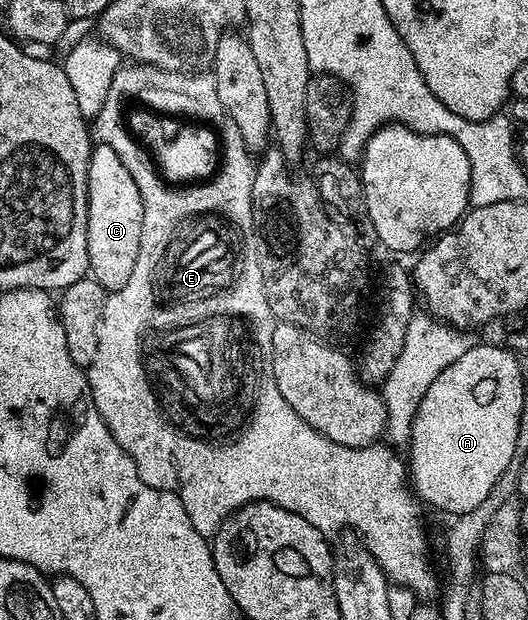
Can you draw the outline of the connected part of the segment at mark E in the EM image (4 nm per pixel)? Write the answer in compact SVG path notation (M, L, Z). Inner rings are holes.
M141 64L119 65L116 76L112 80L112 88L108 88L108 100L104 100L104 108L100 108L98 115L92 119L92 138L95 143L110 146L112 152L116 152L116 156L120 156L124 168L128 168L128 172L132 172L132 180L136 180L136 188L140 188L140 200L144 204L144 224L142 225L140 246L146 246L146 250L140 250L136 256L136 264L132 267L132 276L128 276L128 284L124 284L124 288L107 293L104 316L100 320L100 344L96 348L96 360L92 360L92 364L86 370L86 378L90 382L90 398L94 401L94 407L100 412L104 424L108 424L116 444L120 444L120 448L124 448L124 452L128 452L128 456L132 456L140 480L144 480L144 484L157 490L174 491L184 504L184 512L188 512L188 520L192 524L192 528L196 528L196 532L203 534L207 540L213 539L226 518L236 513L241 506L247 506L249 502L274 502L288 512L296 512L300 516L304 516L304 520L308 520L308 524L312 524L312 528L316 528L321 534L327 536L334 536L339 532L353 532L362 539L362 545L366 547L366 551L373 556L376 564L380 566L387 579L395 587L397 587L396 585L403 586L404 589L419 594L422 597L419 599L430 600L434 593L439 593L440 586L438 588L438 582L434 579L434 570L430 567L430 558L426 555L426 530L422 527L423 507L408 485L407 463L403 459L401 462L398 459L399 451L389 445L345 446L344 444L336 444L332 440L320 436L320 432L316 432L307 422L300 420L300 416L296 416L296 412L292 412L292 404L288 404L288 400L284 400L284 396L280 396L280 388L276 384L276 376L272 368L272 335L278 321L272 308L268 308L268 300L264 296L264 286L250 288L250 292L244 292L240 288L240 292L236 292L234 296L228 296L230 292L226 292L232 286L236 286L240 264L248 258L258 260L258 248L252 224L252 180L254 179L256 162L251 151L246 149L244 136L240 136L240 128L236 128L232 116L228 116L224 104L220 104L220 96L216 96L213 77L207 76L205 73L168 72L167 70L158 70L155 66ZM123 92L143 98L143 101L150 102L150 106L162 106L162 110L186 110L186 114L202 114L202 120L214 118L214 122L218 122L218 126L222 126L222 134L226 134L226 154L213 180L206 182L206 190L191 189L190 194L170 194L170 190L162 190L162 186L154 186L154 174L150 174L150 166L147 165L146 158L137 153L135 146L131 145L130 139L122 133L122 127L118 123L118 110L121 106ZM220 294L224 294L222 296L224 306L214 306L216 300L204 302L204 300L216 298Z

